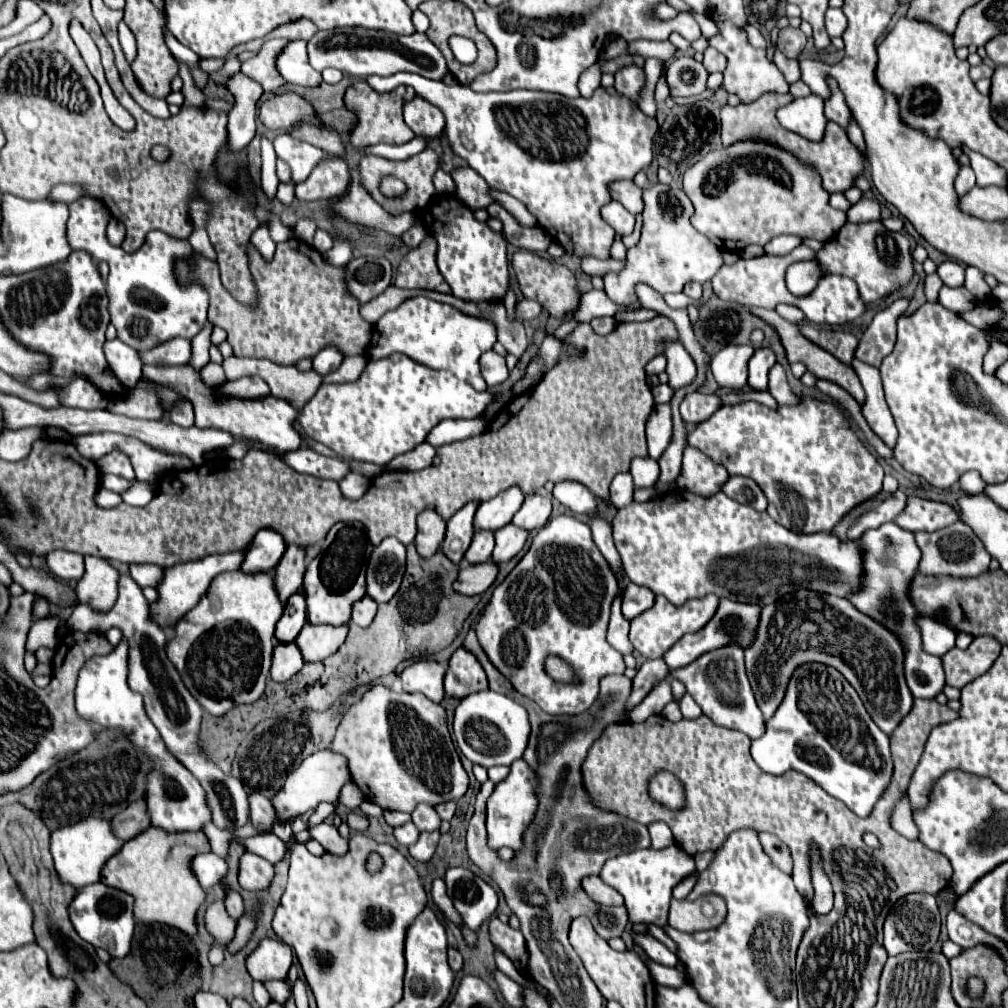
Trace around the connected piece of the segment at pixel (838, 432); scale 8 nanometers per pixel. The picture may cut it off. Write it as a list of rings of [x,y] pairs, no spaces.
[[[804,399],[802,405],[796,405],[796,407],[778,407],[778,411],[772,411],[772,409],[768,409],[766,405],[760,405],[760,403],[756,403],[756,401],[744,401],[744,403],[738,403],[738,405],[722,405],[710,419],[698,423],[696,429],[690,429],[690,431],[686,433],[686,447],[694,447],[694,449],[706,453],[706,457],[710,457],[714,463],[722,465],[722,467],[728,471],[728,475],[742,475],[742,477],[754,479],[754,481],[762,487],[762,491],[766,493],[766,497],[768,497],[768,515],[770,515],[776,523],[784,525],[786,529],[790,529],[790,531],[794,531],[794,533],[832,531],[832,529],[840,523],[840,519],[842,519],[844,515],[848,515],[856,505],[872,499],[874,495],[878,495],[878,493],[882,491],[884,471],[882,471],[880,463],[876,461],[876,457],[870,455],[870,451],[862,445],[862,441],[850,431],[850,427],[848,427],[848,423],[844,421],[840,409],[836,409],[836,407],[830,405],[830,403],[820,403],[820,401],[814,401],[814,399]]]

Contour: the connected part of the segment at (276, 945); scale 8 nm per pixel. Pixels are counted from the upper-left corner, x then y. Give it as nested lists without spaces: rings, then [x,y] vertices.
[[[264,939],[246,961],[248,973],[252,975],[254,981],[260,983],[270,979],[286,979],[290,965],[292,965],[290,947],[276,939]]]

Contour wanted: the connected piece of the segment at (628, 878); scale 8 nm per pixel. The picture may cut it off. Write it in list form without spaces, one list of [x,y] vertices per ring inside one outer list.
[[[670,845],[660,851],[638,849],[632,853],[612,857],[604,863],[600,877],[606,885],[616,889],[624,897],[630,923],[654,923],[658,927],[664,927],[668,919],[668,905],[674,885],[678,885],[686,875],[694,871],[696,871],[694,857],[690,857],[678,845]]]

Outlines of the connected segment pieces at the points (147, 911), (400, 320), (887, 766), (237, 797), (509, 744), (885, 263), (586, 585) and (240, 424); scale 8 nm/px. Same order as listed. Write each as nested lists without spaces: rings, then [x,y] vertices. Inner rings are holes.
[[[148,827],[138,837],[126,841],[122,849],[106,861],[102,869],[102,883],[134,897],[136,921],[158,921],[162,925],[176,927],[192,939],[196,935],[194,915],[204,901],[204,891],[198,885],[196,877],[192,877],[188,865],[190,857],[206,851],[210,851],[210,845],[206,841],[206,835],[200,831],[166,833],[162,829]]]
[[[412,297],[404,301],[398,309],[388,311],[374,325],[372,343],[368,347],[368,359],[378,361],[390,357],[392,353],[404,353],[406,357],[424,367],[446,369],[458,379],[464,379],[472,383],[472,387],[484,391],[488,385],[480,375],[478,359],[484,351],[492,349],[494,343],[496,329],[490,321],[468,317],[450,305],[432,301],[428,297]]]
[[[802,665],[802,669],[794,673],[788,685],[786,701],[782,701],[778,713],[766,721],[766,733],[752,741],[752,757],[756,765],[770,775],[782,775],[790,769],[808,775],[828,795],[840,799],[858,817],[870,815],[876,801],[884,795],[894,771],[888,735],[876,727],[858,693],[842,677],[842,673],[826,665]]]
[[[120,575],[118,593],[120,593],[118,601],[114,609],[110,609],[110,613],[94,613],[92,609],[86,609],[86,605],[78,603],[70,619],[66,621],[66,625],[70,625],[72,631],[82,631],[82,633],[100,631],[104,627],[122,629],[122,633],[128,637],[128,643],[130,643],[130,661],[128,661],[130,689],[134,689],[136,693],[142,693],[146,713],[150,721],[154,723],[154,727],[160,731],[168,751],[200,781],[202,789],[206,791],[206,803],[212,813],[212,823],[220,827],[220,821],[232,821],[232,829],[244,827],[246,821],[250,819],[248,817],[248,795],[244,791],[244,785],[242,781],[234,779],[232,775],[224,775],[222,769],[214,765],[214,761],[208,755],[202,753],[200,721],[202,721],[204,711],[198,705],[198,701],[190,697],[188,689],[182,685],[182,679],[178,677],[178,671],[174,669],[174,665],[170,665],[164,653],[164,645],[168,641],[166,633],[150,621],[148,601],[144,599],[142,589],[132,581],[130,575]]]
[[[486,689],[482,693],[468,695],[460,701],[454,715],[454,735],[460,751],[472,763],[482,765],[486,769],[494,765],[512,765],[516,759],[522,757],[528,745],[530,721],[526,709],[514,699]]]
[[[882,221],[844,223],[842,229],[824,243],[824,249],[816,253],[816,259],[820,261],[824,273],[844,275],[856,281],[858,291],[866,303],[876,301],[896,287],[908,283],[914,273],[908,237],[898,231],[886,229]]]
[[[558,515],[548,521],[532,539],[528,553],[518,561],[518,565],[506,575],[506,579],[496,585],[490,603],[484,609],[482,619],[476,625],[478,643],[492,661],[492,665],[508,677],[512,687],[530,697],[550,715],[574,715],[584,713],[592,707],[598,697],[598,681],[604,675],[622,675],[626,665],[622,655],[606,641],[606,627],[610,617],[610,605],[618,595],[618,581],[592,541],[590,527],[576,517]],[[556,655],[564,659],[572,671],[574,679],[570,683],[560,683],[546,673],[546,657]]]
[[[144,365],[142,373],[166,387],[174,387],[178,389],[182,395],[186,395],[192,405],[194,405],[194,413],[196,413],[196,427],[200,429],[222,429],[226,433],[230,433],[234,437],[232,449],[234,449],[234,459],[244,457],[250,449],[252,443],[258,443],[266,449],[270,449],[272,453],[276,453],[278,457],[282,457],[284,453],[290,451],[298,451],[304,449],[304,441],[300,437],[300,433],[294,429],[294,423],[300,417],[300,411],[294,409],[288,401],[284,399],[276,399],[276,397],[264,397],[258,401],[240,401],[240,399],[214,399],[212,397],[212,387],[204,385],[198,377],[198,371],[194,371],[188,365],[182,367],[156,367],[156,365]]]

